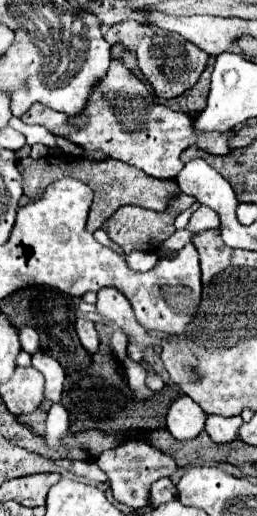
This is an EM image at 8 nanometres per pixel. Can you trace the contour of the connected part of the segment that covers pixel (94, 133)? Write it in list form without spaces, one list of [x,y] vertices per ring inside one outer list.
[[[113,60],[105,78],[93,88],[91,100],[87,102],[85,110],[81,112],[89,122],[85,128],[77,128],[69,124],[69,118],[61,112],[55,112],[43,104],[33,104],[27,114],[21,116],[25,124],[39,124],[45,126],[51,134],[63,136],[73,140],[87,152],[101,150],[105,156],[131,164],[143,170],[147,176],[161,178],[161,180],[175,180],[177,174],[183,170],[183,162],[179,154],[189,146],[197,146],[209,154],[225,156],[229,154],[229,138],[233,132],[205,132],[199,134],[193,128],[193,116],[183,112],[173,112],[167,106],[155,104],[155,98],[141,84],[121,60]]]

